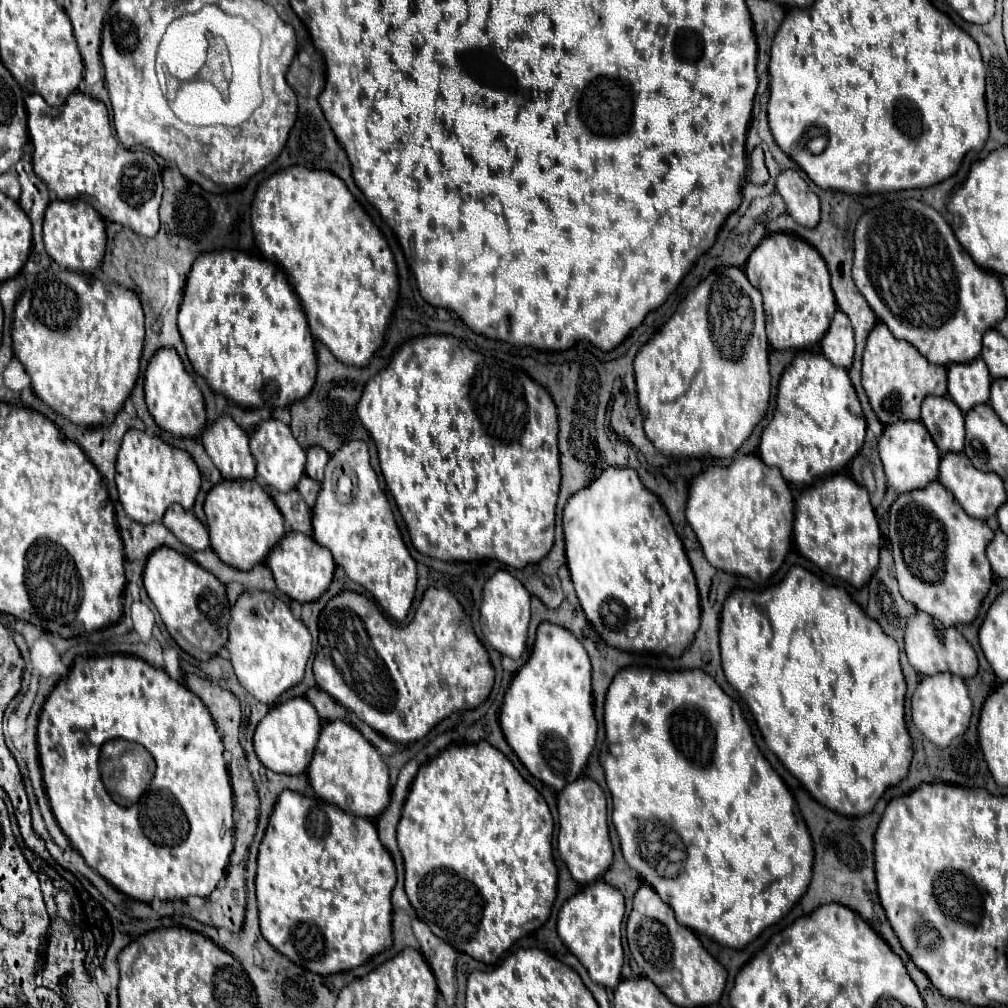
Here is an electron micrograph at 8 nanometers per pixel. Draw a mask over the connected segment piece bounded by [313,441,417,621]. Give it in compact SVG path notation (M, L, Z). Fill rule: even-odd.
M351 441L331 457L321 489L325 489L325 495L323 499L319 495L313 507L313 539L333 553L337 565L345 569L347 577L363 585L389 617L403 621L413 603L417 565L403 543L389 501L385 493L381 493L377 475L369 463L367 445L363 441ZM343 465L351 467L357 475L357 489L347 489L347 493L341 493L343 489L337 487L335 475L335 469Z

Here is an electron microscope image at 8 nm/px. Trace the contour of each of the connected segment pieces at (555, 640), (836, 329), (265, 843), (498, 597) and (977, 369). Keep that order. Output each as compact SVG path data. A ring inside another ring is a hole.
M553 623L539 625L533 653L513 677L509 691L505 693L499 723L509 747L515 751L519 761L527 767L533 777L537 777L551 789L561 791L567 783L583 775L583 769L597 739L597 721L593 715L591 697L591 661L583 645L567 629Z
M837 309L833 323L829 331L825 333L821 341L823 355L837 367L849 369L853 363L853 353L855 353L855 339L853 339L853 329L843 311Z
M283 791L279 795L279 801L275 803L275 809L269 819L269 827L265 831L265 837L259 847L259 857L257 857L257 901L259 901L259 915L261 915L261 935L287 959L293 963L319 973L319 975L329 975L329 973L339 973L339 971L349 971L353 967L363 965L367 959L373 955L379 955L381 951L389 949L393 945L393 931L391 931L391 891L395 887L395 865L389 855L389 851L383 847L379 841L375 823L365 817L349 815L337 805L331 805L327 801L315 799L315 797L305 797L295 791Z
M497 571L483 589L483 605L481 605L481 623L483 635L487 641L503 655L511 659L519 659L525 643L527 643L527 627L529 627L529 593L521 585L517 577L509 571Z
M981 357L967 365L949 365L949 397L963 413L969 413L975 405L989 403L989 387L991 377Z

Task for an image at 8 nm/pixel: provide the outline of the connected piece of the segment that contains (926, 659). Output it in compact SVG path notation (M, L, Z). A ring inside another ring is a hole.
M917 611L915 617L911 617L907 631L905 631L905 653L909 663L921 673L921 675L937 675L937 673L955 673L963 679L975 677L979 663L973 647L967 643L967 639L955 629L945 629L935 621L931 615Z

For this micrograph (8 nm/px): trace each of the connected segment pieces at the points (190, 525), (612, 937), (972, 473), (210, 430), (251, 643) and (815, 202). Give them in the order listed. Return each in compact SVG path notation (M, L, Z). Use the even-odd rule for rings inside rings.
M171 505L163 517L163 525L191 549L207 549L209 533L193 511L185 511L181 505Z
M605 881L587 885L573 897L569 897L557 917L557 933L569 951L583 963L589 977L605 989L615 989L621 981L621 967L625 961L621 945L621 923L625 915L625 901L619 889Z
M947 453L947 455L943 455L939 471L941 471L939 481L943 485L947 485L947 489L955 495L955 499L959 501L959 505L965 509L965 513L969 517L977 517L977 519L987 521L1007 501L1001 477L995 475L995 473L983 473L983 471L975 469L971 465L971 461L967 461L965 453Z
M229 415L207 427L201 441L223 479L255 479L255 457L251 457L249 437Z
M243 593L231 609L227 651L239 683L261 703L273 705L281 693L303 681L311 655L311 633L291 609L271 593Z
M781 171L777 177L777 193L787 205L787 213L795 223L803 227L815 227L819 223L819 197L799 177L797 171Z

